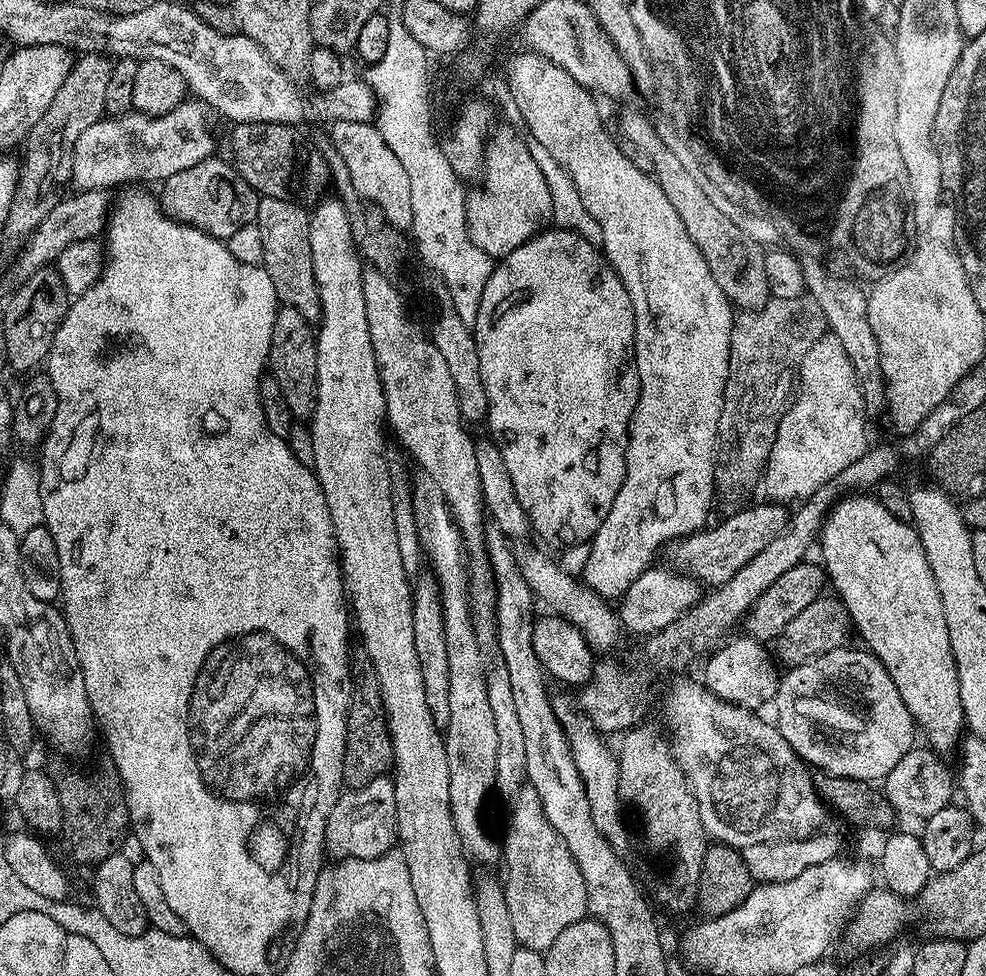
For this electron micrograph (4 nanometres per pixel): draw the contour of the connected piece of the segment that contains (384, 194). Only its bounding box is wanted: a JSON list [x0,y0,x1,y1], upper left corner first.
[330,120,412,229]

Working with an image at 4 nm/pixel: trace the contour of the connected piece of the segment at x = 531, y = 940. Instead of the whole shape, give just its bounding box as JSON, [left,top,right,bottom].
[502,784,589,953]

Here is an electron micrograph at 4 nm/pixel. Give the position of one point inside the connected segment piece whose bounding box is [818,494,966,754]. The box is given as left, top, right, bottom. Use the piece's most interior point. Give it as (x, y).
(874, 562)

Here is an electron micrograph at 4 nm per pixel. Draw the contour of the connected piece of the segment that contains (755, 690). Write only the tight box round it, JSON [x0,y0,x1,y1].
[702,634,778,710]

